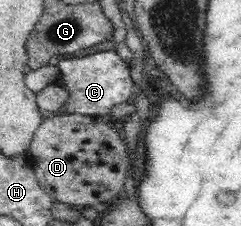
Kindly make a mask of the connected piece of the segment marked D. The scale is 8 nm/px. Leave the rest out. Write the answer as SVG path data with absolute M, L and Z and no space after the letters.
M61 113L45 116L33 136L29 148L29 163L47 195L68 206L89 208L113 199L121 191L129 167L129 153L124 139L115 132L115 128L111 128L111 124L106 119L88 115Z

